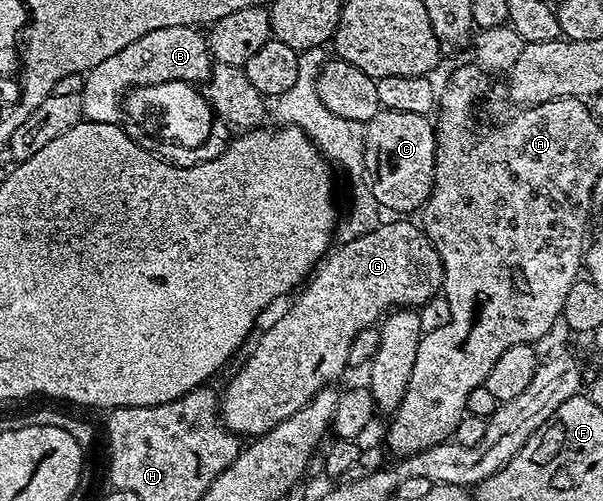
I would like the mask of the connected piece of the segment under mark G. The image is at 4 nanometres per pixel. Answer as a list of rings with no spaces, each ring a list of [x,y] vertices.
[[[381,221],[372,232],[345,241],[340,247],[337,245],[312,271],[306,285],[295,295],[296,303],[285,309],[278,324],[256,338],[252,355],[229,380],[224,394],[222,390],[219,395],[218,413],[224,429],[237,436],[259,436],[270,432],[270,428],[286,420],[286,416],[294,416],[294,412],[311,402],[315,394],[329,389],[330,384],[335,383],[332,381],[343,370],[349,369],[350,344],[354,344],[354,336],[358,336],[360,330],[376,326],[382,316],[393,310],[424,306],[426,300],[441,293],[444,269],[434,244],[415,221],[396,221],[400,222]]]

